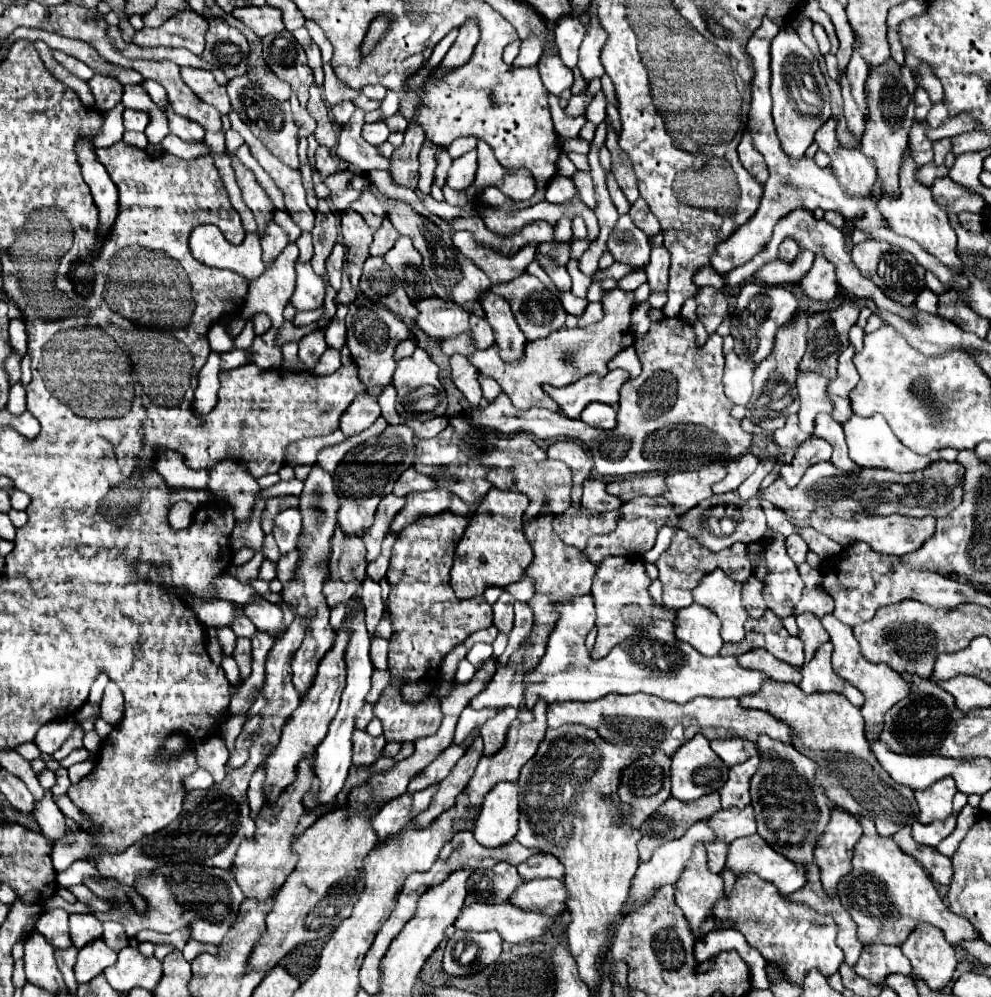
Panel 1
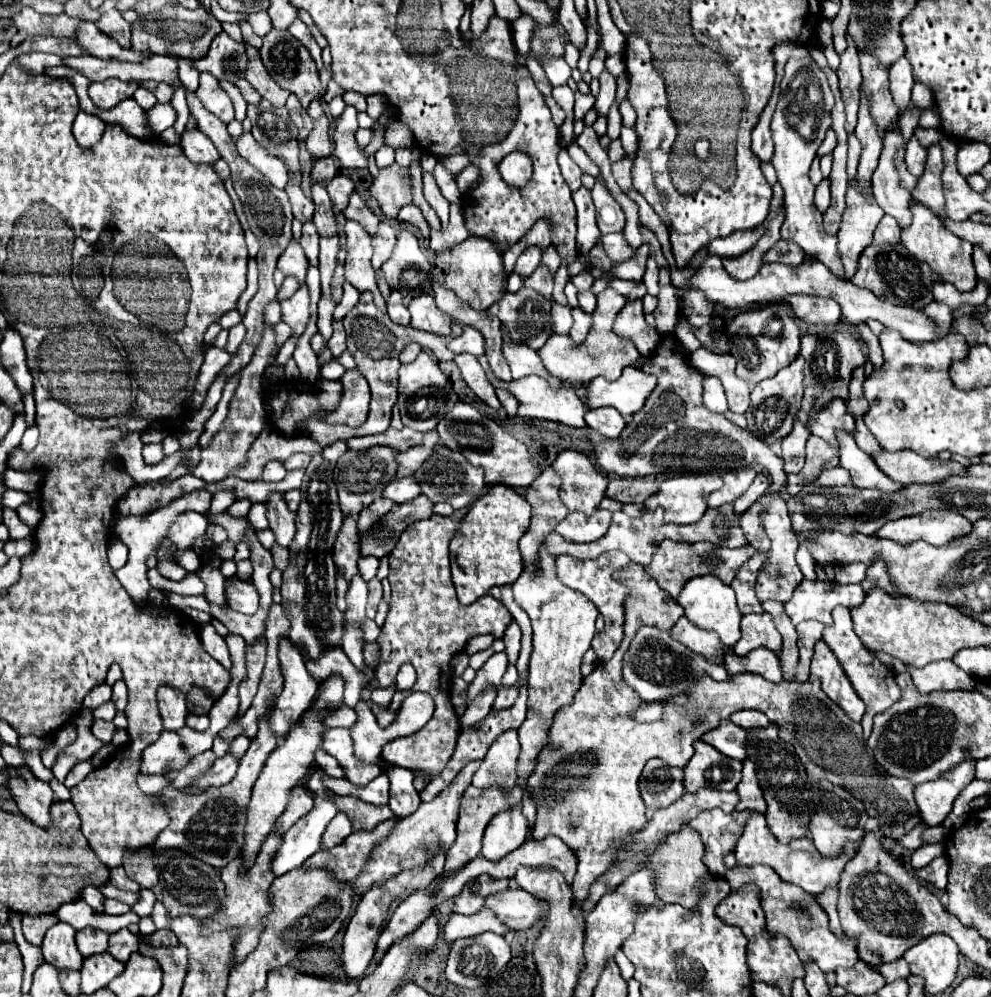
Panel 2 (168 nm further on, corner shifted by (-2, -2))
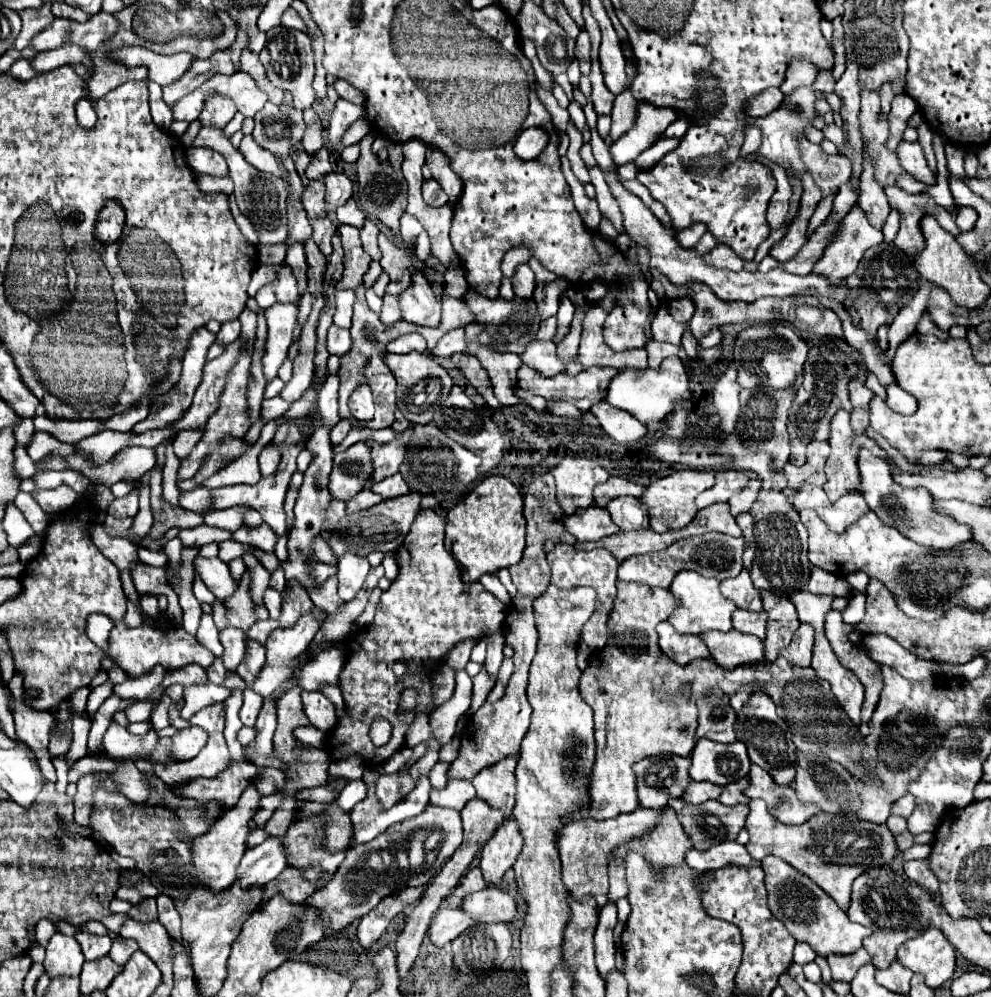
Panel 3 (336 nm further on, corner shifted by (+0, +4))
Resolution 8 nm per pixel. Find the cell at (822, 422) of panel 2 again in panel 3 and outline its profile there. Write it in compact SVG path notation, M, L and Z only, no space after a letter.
M839 409L833 417L833 423L831 423L831 439L829 439L829 445L831 445L831 453L827 457L827 465L825 465L825 473L827 473L827 483L825 483L825 493L829 495L829 501L837 501L839 497L847 495L847 493L863 493L859 489L859 467L857 467L857 457L859 457L859 449L869 449L873 455L886 460L890 466L892 472L900 472L898 468L887 456L879 446L869 439L867 435L855 435L851 425L849 425L849 413Z

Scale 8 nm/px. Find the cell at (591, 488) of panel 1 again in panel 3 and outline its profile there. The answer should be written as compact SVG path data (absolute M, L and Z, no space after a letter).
M617 497L607 505L613 523L621 531L635 531L635 529L649 529L647 507L633 497Z

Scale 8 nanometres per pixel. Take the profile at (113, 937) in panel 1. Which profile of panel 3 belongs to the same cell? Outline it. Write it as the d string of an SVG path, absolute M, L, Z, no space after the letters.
M117 937L113 941L113 947L109 951L109 957L117 963L117 965L125 965L125 961L137 951L137 943L133 939L123 939L123 937Z

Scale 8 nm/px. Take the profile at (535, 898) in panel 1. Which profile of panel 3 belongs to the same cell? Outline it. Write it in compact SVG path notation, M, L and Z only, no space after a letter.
M487 887L467 895L459 909L469 913L469 917L479 923L511 923L517 917L513 897L499 887Z

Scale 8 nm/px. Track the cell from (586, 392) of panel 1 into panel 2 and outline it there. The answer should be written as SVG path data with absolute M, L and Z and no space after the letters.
M625 367L617 381L607 381L601 377L589 381L585 385L583 405L587 409L615 407L625 419L631 419L631 415L643 407L655 383L657 379L653 375L647 375L641 369Z

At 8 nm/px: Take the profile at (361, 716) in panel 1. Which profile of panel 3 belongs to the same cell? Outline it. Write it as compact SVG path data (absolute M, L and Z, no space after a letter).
M301 691L301 701L305 715L317 729L327 733L337 725L335 705L321 691Z

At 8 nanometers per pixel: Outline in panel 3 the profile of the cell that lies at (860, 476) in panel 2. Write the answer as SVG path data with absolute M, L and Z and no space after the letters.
M861 449L861 453L859 453L859 469L861 469L863 497L869 505L869 509L875 511L877 517L885 525L891 525L891 527L899 529L899 533L903 533L911 541L925 545L925 547L933 547L933 549L953 549L959 543L973 541L971 527L957 523L953 517L949 517L945 513L939 513L935 509L935 501L933 501L931 493L927 493L927 489L919 487L919 489L911 489L911 493L909 493L909 489L903 489L901 485L897 485L893 481L889 465L883 459L871 455L867 449Z

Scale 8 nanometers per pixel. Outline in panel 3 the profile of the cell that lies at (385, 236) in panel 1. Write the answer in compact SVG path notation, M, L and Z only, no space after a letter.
M365 221L365 225L361 227L361 243L373 261L381 259L381 251L377 247L377 235L379 235L379 227L373 221Z

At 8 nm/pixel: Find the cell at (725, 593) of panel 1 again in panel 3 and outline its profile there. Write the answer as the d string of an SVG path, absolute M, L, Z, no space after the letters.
M683 571L683 573L677 573L675 581L671 583L671 593L673 593L673 597L677 597L679 605L675 607L675 611L671 613L671 617L667 621L679 633L699 635L699 633L705 633L709 629L717 629L717 631L729 631L731 629L731 615L737 607L733 601L729 601L727 597L721 595L719 581L699 577L699 573Z

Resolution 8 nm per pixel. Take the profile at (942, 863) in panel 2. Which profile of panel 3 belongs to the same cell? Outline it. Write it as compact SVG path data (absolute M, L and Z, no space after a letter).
M907 861L907 863L905 863L905 875L907 875L913 883L925 887L931 895L939 891L939 881L937 881L935 875L931 873L927 861Z

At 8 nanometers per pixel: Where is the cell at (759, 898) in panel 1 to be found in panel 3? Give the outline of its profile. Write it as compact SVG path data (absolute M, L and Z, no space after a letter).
M765 857L763 871L765 871L765 885L769 893L771 913L787 927L787 931L797 941L809 943L817 955L827 957L829 953L839 953L839 955L855 953L861 947L863 937L871 933L867 927L853 923L847 917L847 913L841 911L819 885L815 885L807 875L787 865L783 859Z

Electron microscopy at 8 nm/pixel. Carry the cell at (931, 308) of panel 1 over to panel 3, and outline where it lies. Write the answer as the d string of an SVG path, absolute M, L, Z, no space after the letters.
M923 313L923 317L919 319L919 323L917 323L915 331L917 331L917 333L921 333L921 335L935 335L935 337L939 337L941 340L946 340L950 337L947 331L941 331L937 325L933 325L933 321L929 319L929 315L927 315L927 313Z

